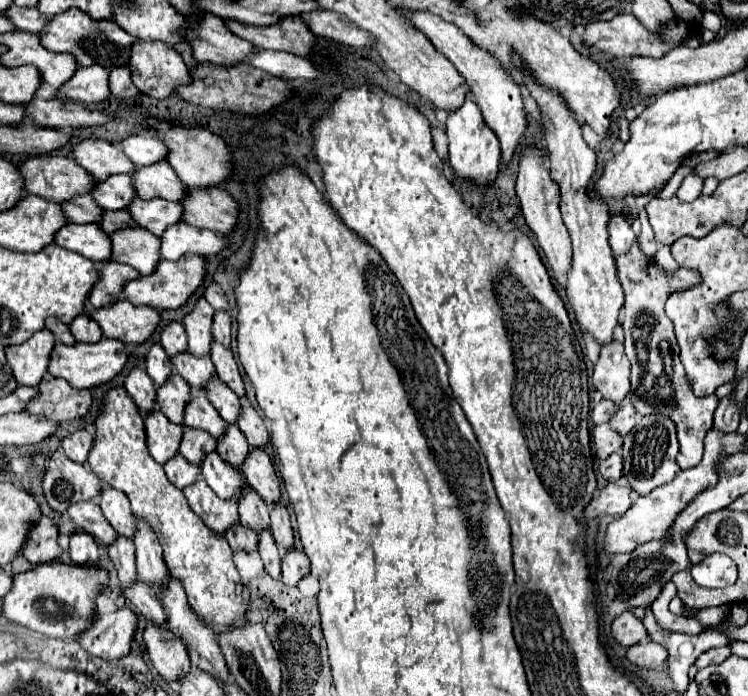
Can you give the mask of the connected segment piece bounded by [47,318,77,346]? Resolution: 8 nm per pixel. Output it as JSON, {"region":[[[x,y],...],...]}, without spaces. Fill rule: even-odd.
{"region":[[[49,318],[47,320],[47,328],[57,336],[57,340],[59,342],[63,342],[63,344],[67,344],[67,346],[73,346],[77,340],[73,338],[73,334],[71,334],[71,330],[69,330],[69,326],[65,326],[63,322],[59,322],[59,320],[53,320],[53,318]]]}

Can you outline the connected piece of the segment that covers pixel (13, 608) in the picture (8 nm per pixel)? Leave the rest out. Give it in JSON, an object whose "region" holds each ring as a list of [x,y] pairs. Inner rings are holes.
{"region":[[[49,562],[17,574],[11,592],[3,598],[3,616],[49,638],[69,640],[93,624],[97,614],[95,598],[107,588],[109,572],[101,566],[75,566]]]}

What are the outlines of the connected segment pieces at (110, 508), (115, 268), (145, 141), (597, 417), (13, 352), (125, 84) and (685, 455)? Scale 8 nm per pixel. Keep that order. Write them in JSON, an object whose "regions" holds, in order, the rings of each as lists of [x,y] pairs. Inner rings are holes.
{"regions":[[[[103,484],[101,496],[99,496],[99,506],[105,514],[105,518],[113,524],[113,528],[125,536],[125,538],[135,538],[137,534],[137,520],[131,512],[129,500],[123,492],[117,492],[115,488],[109,488],[107,484]]],[[[105,262],[101,270],[101,280],[95,284],[93,292],[89,294],[89,304],[93,308],[107,308],[117,302],[123,294],[123,284],[129,280],[139,278],[139,272],[121,262]]],[[[133,134],[133,136],[127,136],[123,142],[121,142],[121,150],[133,160],[133,164],[137,164],[139,168],[141,166],[151,166],[151,164],[157,164],[161,160],[167,158],[167,148],[165,144],[157,138],[157,136],[151,136],[151,134]]],[[[601,400],[601,402],[593,408],[591,420],[593,420],[593,424],[605,424],[605,422],[609,422],[609,420],[615,416],[617,410],[619,410],[619,408],[615,406],[615,402],[611,402],[611,400]]],[[[45,328],[41,332],[35,332],[27,344],[9,346],[5,350],[7,360],[13,368],[13,374],[19,384],[23,386],[37,386],[47,372],[49,356],[55,346],[55,336]]],[[[113,68],[109,72],[109,86],[115,98],[137,98],[139,90],[131,80],[131,70],[125,68]]],[[[653,262],[653,268],[629,268],[629,280],[621,280],[621,286],[625,290],[621,326],[625,330],[625,354],[631,362],[631,402],[635,406],[635,410],[643,416],[659,412],[659,414],[667,414],[677,424],[677,436],[679,436],[681,450],[679,450],[675,460],[677,460],[677,466],[681,470],[693,468],[701,462],[701,458],[703,458],[703,438],[705,438],[705,432],[709,432],[709,428],[713,426],[713,412],[719,404],[719,398],[715,394],[706,398],[697,398],[691,392],[691,386],[687,382],[683,364],[679,360],[679,344],[675,340],[673,322],[667,318],[665,308],[663,308],[667,298],[673,292],[685,292],[685,290],[691,290],[697,284],[701,284],[701,274],[697,270],[677,268],[675,272],[667,272],[657,262]]]]}

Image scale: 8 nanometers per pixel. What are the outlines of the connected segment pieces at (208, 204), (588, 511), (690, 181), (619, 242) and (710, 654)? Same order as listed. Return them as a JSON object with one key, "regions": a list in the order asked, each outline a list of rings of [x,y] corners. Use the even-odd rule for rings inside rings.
{"regions":[[[[191,188],[181,204],[185,208],[183,222],[191,226],[221,234],[229,234],[237,226],[239,204],[223,188]]],[[[609,482],[601,490],[601,494],[589,502],[589,506],[585,508],[585,516],[597,518],[603,512],[609,516],[621,516],[631,508],[631,504],[631,486]]],[[[689,174],[689,176],[683,180],[677,196],[679,196],[683,202],[691,202],[691,200],[695,200],[695,198],[701,194],[701,190],[703,190],[703,178],[697,176],[697,174]]],[[[623,214],[611,216],[607,230],[609,230],[609,244],[611,244],[613,252],[617,252],[617,254],[625,254],[631,248],[631,244],[635,242],[631,224],[627,222],[627,218]]],[[[709,648],[707,652],[703,652],[703,654],[695,660],[695,666],[697,666],[697,668],[705,668],[705,666],[709,666],[709,664],[719,664],[719,662],[725,660],[729,654],[731,654],[729,648]]]]}

